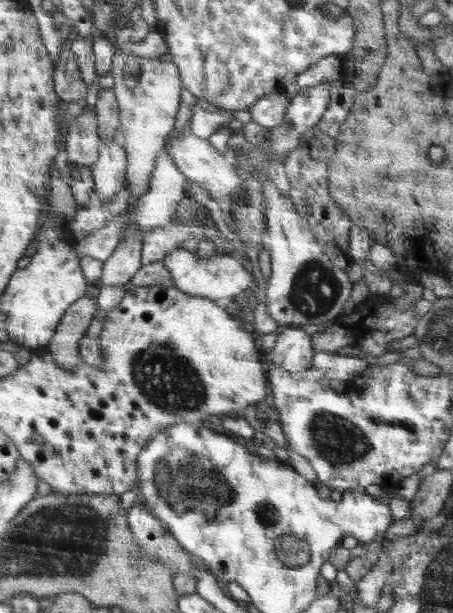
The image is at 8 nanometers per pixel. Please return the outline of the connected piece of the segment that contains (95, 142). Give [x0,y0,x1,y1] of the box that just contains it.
[66,108,102,167]

